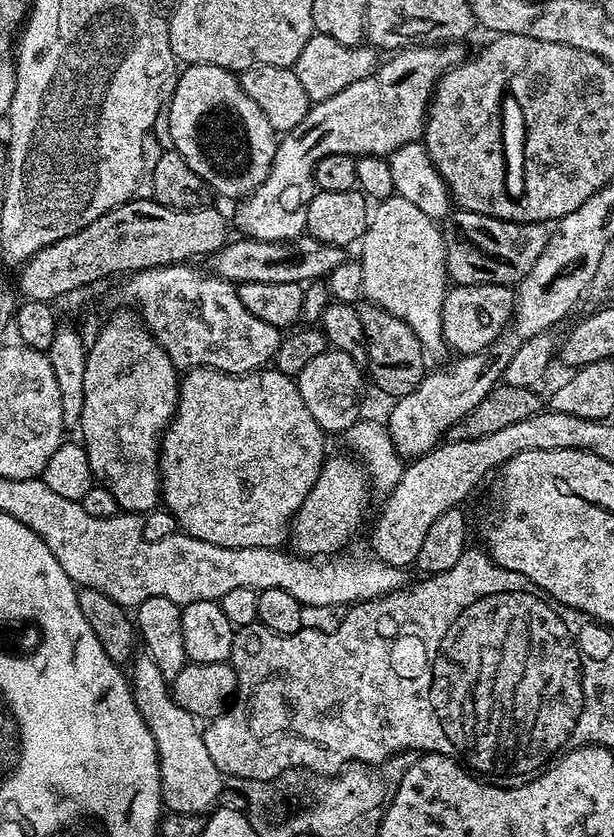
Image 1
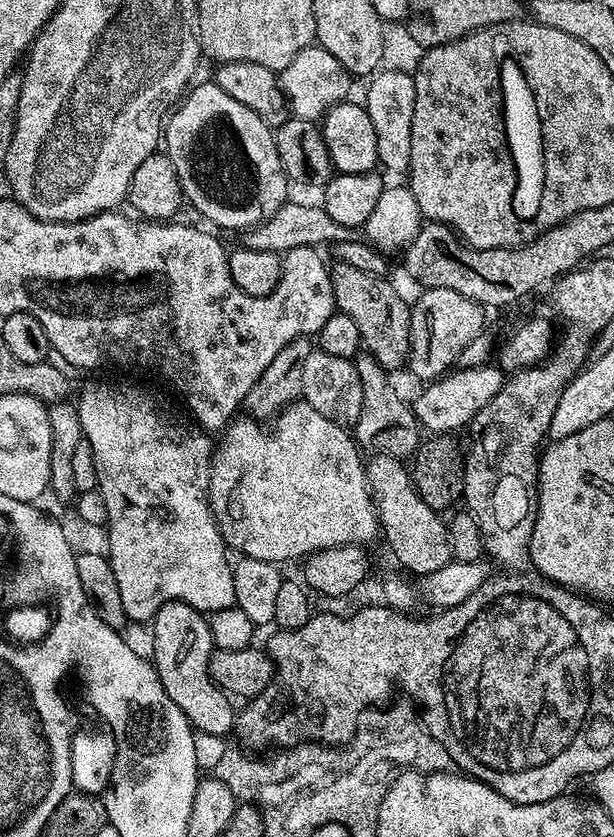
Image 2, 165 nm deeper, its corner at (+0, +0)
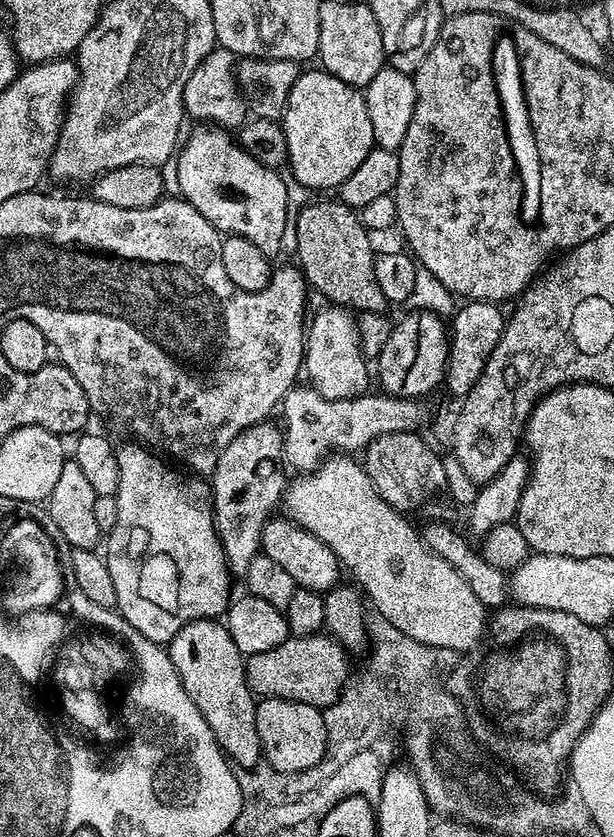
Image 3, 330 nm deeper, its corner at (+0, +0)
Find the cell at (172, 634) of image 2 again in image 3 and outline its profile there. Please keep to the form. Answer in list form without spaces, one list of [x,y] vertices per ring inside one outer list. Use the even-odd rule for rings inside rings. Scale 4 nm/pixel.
[[[195,620],[174,634],[166,651],[174,670],[178,670],[178,678],[186,694],[190,694],[202,718],[206,718],[206,726],[210,726],[218,746],[229,761],[240,770],[259,765],[262,755],[255,725],[258,700],[246,682],[246,657],[238,650],[238,646],[234,646],[234,638],[230,638],[227,627],[216,620]]]

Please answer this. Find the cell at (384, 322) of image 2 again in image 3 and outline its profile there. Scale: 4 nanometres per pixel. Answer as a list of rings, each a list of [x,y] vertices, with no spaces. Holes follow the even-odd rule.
[[[336,198],[320,200],[306,205],[297,216],[295,213],[294,232],[295,228],[298,267],[313,293],[321,292],[333,305],[357,313],[389,311],[386,294],[382,294],[378,278],[374,278],[377,253],[372,252],[373,237],[353,209]]]

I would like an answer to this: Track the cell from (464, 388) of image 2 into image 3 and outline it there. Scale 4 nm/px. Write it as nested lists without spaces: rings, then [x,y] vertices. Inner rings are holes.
[[[293,386],[292,389],[285,394],[282,401],[282,412],[284,408],[284,424],[282,423],[282,431],[284,433],[284,463],[289,469],[297,468],[295,471],[300,474],[317,471],[320,465],[333,454],[359,453],[361,450],[367,448],[369,442],[382,434],[388,434],[390,432],[416,432],[417,430],[420,430],[420,427],[422,427],[428,420],[428,408],[424,405],[425,401],[420,398],[407,400],[401,396],[386,396],[383,394],[375,394],[376,396],[372,396],[373,394],[365,394],[363,396],[355,396],[354,398],[346,398],[345,400],[331,400],[330,398],[322,398],[322,394],[318,394],[316,388],[311,386],[305,386],[305,388],[300,387],[301,386]]]

